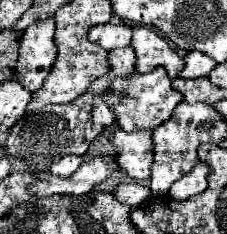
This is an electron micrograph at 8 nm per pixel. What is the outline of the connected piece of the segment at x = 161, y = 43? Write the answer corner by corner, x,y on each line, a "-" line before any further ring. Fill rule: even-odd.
137,25
131,29
133,29
131,47
137,55
135,69
141,73
147,73
153,67
163,65
167,69
169,77
175,79
177,73
183,69
183,59
155,31
145,29
145,27
137,27

